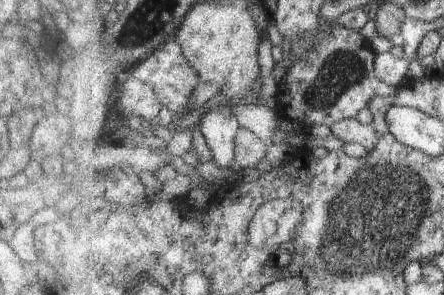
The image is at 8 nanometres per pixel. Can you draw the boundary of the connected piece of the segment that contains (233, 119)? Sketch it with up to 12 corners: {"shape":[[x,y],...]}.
{"shape":[[229,103],[200,120],[214,162],[238,166],[243,127]]}

